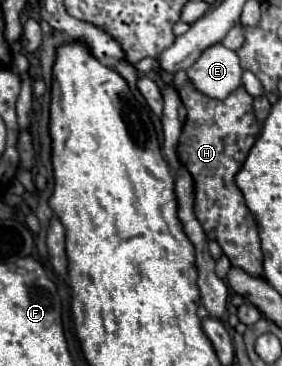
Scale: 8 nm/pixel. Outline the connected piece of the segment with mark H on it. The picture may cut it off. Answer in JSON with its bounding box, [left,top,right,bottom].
[173,72,263,276]

